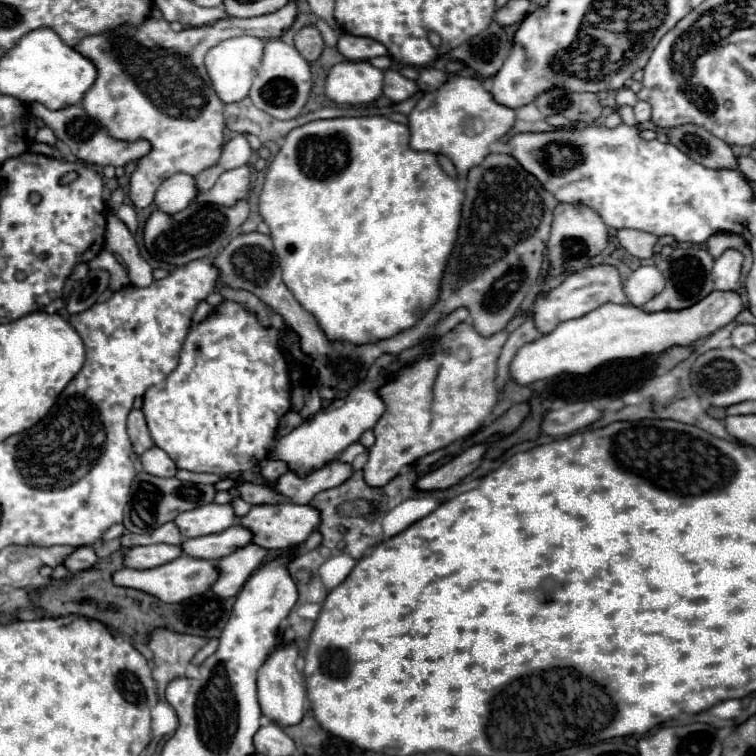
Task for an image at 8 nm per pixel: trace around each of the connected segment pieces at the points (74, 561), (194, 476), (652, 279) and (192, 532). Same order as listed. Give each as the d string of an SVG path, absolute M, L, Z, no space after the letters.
M81 547L79 551L75 551L75 555L71 555L71 559L67 559L65 567L71 573L77 573L77 571L83 571L83 569L91 569L97 561L99 561L99 557L93 551L93 547Z
M177 471L175 475L181 481L189 483L219 483L223 477L221 475L211 475L211 473L191 473L191 471Z
M645 265L635 269L623 285L629 303L633 303L635 307L643 307L643 303L659 295L663 287L665 287L663 273L655 265Z
M207 503L203 507L195 507L191 511L179 513L175 523L183 531L183 535L203 537L229 529L235 523L235 513L233 513L233 505L229 503L225 505Z

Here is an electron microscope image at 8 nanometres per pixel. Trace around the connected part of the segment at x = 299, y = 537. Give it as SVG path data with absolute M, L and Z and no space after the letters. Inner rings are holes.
M279 503L279 505L257 505L251 509L249 515L241 519L245 527L251 527L255 531L253 543L265 547L265 549L287 549L293 545L301 545L307 541L313 529L321 525L321 511L313 505L295 505L295 503Z

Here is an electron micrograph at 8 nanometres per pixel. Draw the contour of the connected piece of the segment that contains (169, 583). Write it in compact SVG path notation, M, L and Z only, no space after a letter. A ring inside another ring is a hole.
M183 555L183 557L179 557L171 563L165 563L165 565L153 567L153 569L145 569L145 571L121 569L113 575L113 583L121 585L121 587L131 587L131 589L151 593L165 603L179 603L179 601L185 601L185 599L191 599L195 595L201 595L201 593L209 591L211 585L217 581L217 577L219 577L219 569L217 569L215 561L195 559L195 557Z

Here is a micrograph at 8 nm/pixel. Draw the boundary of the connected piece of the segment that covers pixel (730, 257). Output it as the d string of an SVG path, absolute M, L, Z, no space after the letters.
M727 249L719 259L715 259L713 267L713 283L717 291L737 291L741 277L743 255L735 249Z

